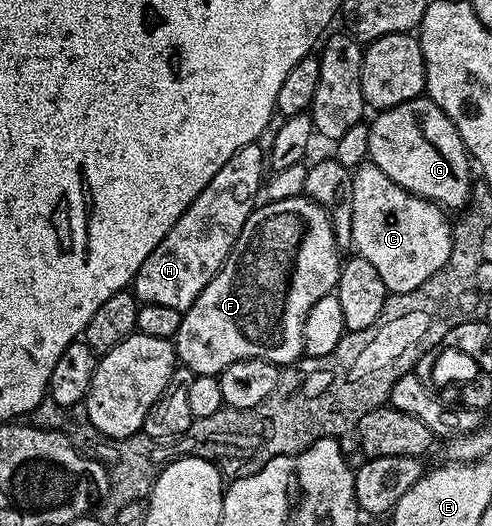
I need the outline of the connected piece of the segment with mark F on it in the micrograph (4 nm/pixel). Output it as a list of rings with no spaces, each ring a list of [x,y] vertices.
[[[304,194],[286,200],[271,200],[262,203],[262,205],[262,208],[261,205],[254,207],[253,213],[247,218],[247,222],[243,222],[243,230],[239,234],[239,238],[233,243],[233,248],[229,251],[225,264],[213,275],[211,282],[201,291],[199,298],[195,298],[195,302],[184,312],[179,322],[179,330],[175,337],[177,358],[184,367],[189,368],[196,375],[218,377],[227,366],[231,366],[231,362],[239,362],[247,358],[270,360],[278,366],[288,366],[294,361],[300,360],[305,350],[303,346],[303,322],[307,322],[307,314],[311,314],[311,306],[315,306],[315,302],[319,302],[319,298],[330,295],[336,289],[343,256],[337,247],[337,239],[333,233],[333,224],[329,220],[328,212]]]

